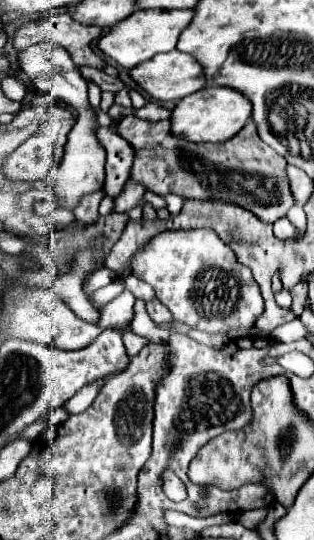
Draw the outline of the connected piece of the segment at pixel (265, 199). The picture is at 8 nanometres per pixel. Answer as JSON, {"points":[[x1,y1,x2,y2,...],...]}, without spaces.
{"points":[[125,116,117,126,117,132,135,150,129,178,141,182,149,192,159,196,171,192,181,198,211,196,213,200,235,202,265,222,283,218,295,204,285,174,285,158,259,138,253,122,245,124,237,136,221,144,185,142,169,134,169,120,147,122,137,116]]}

